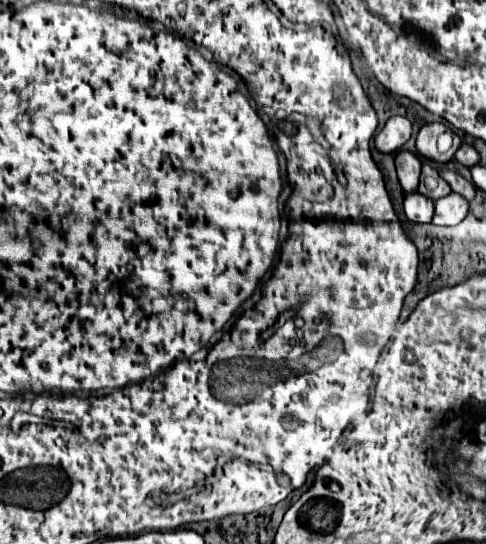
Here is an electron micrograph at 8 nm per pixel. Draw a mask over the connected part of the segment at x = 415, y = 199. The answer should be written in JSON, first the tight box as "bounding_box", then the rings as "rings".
{"bounding_box":[405,192,433,222],"rings":[[[419,192],[405,196],[405,216],[411,222],[431,222],[433,218],[433,202]]]}

